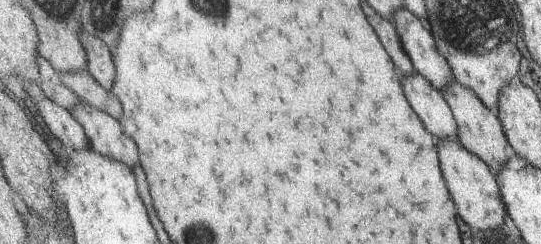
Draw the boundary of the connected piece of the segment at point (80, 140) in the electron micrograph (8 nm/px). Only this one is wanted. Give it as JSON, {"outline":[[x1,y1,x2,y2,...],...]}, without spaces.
{"outline":[[44,97,38,103,38,110,48,127,47,131,52,133,67,150,80,151,90,147,84,127,71,110,58,105,48,97]]}

